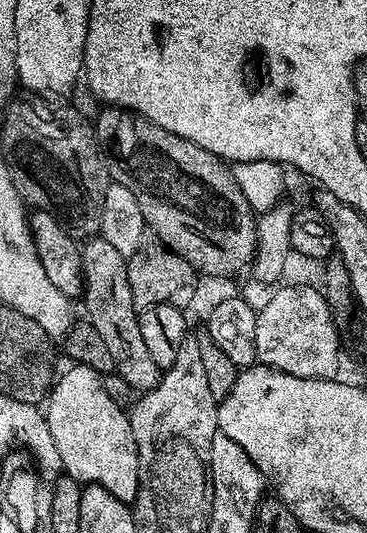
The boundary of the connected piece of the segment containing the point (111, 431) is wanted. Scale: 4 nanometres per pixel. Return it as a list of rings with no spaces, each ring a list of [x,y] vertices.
[[[86,364],[69,366],[62,376],[60,373],[54,379],[44,408],[43,423],[49,428],[49,443],[52,451],[56,452],[61,460],[64,475],[70,476],[82,486],[86,484],[103,486],[103,490],[115,494],[115,498],[119,498],[122,503],[132,505],[137,499],[137,487],[139,486],[137,443],[131,434],[126,409],[117,406],[114,399],[107,394],[102,373],[96,372]]]

